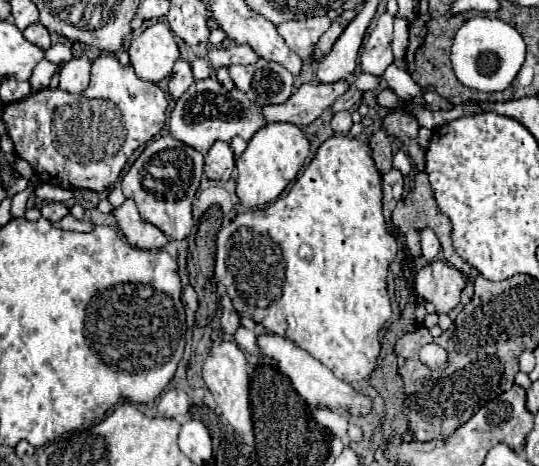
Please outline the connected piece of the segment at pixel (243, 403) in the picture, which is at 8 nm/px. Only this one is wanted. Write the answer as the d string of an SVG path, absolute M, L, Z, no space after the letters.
M221 342L211 348L205 364L203 364L203 380L213 398L221 406L223 418L233 426L237 436L245 442L253 442L253 420L249 410L249 374L247 374L247 360L243 350L235 342Z

